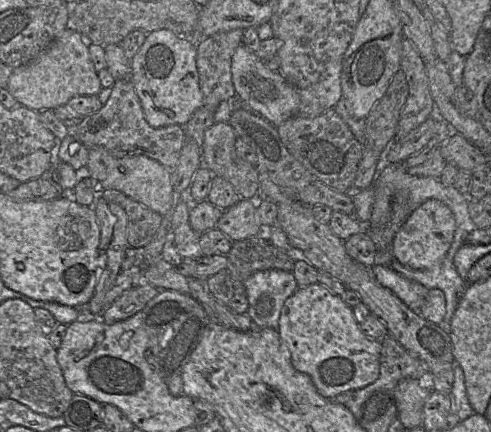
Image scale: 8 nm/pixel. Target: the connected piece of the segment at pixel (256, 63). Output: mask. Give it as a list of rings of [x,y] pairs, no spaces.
[[[243,43],[236,48],[232,56],[231,73],[236,96],[244,103],[243,105],[275,127],[298,115],[300,97],[296,89],[279,70],[269,69],[263,60],[255,52],[247,49]]]

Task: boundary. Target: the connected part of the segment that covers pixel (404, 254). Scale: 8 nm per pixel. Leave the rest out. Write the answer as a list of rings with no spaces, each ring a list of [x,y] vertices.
[[[427,200],[409,215],[395,235],[392,254],[404,266],[415,270],[429,269],[445,257],[455,230],[456,221],[450,208],[439,200]]]

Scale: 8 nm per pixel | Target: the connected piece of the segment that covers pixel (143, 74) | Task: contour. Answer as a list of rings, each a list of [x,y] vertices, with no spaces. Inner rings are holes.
[[[169,29],[149,32],[131,59],[131,68],[130,79],[150,126],[184,126],[203,105],[204,96],[197,70],[197,44],[193,38],[183,38]]]

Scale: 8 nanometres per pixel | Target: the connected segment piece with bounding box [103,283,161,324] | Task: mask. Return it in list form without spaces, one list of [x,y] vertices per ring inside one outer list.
[[[149,283],[132,287],[106,309],[103,313],[103,322],[113,324],[130,318],[137,312],[142,311],[145,305],[156,297],[160,291]]]

